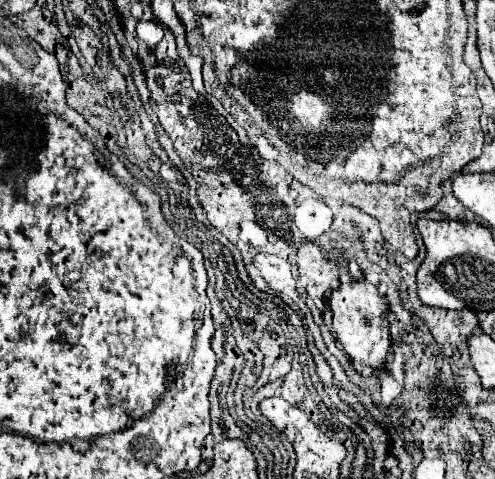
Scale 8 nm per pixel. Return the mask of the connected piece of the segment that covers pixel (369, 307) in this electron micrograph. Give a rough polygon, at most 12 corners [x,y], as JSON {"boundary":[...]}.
{"boundary":[[365,278],[329,296],[345,354],[373,370],[391,344],[389,306]]}

